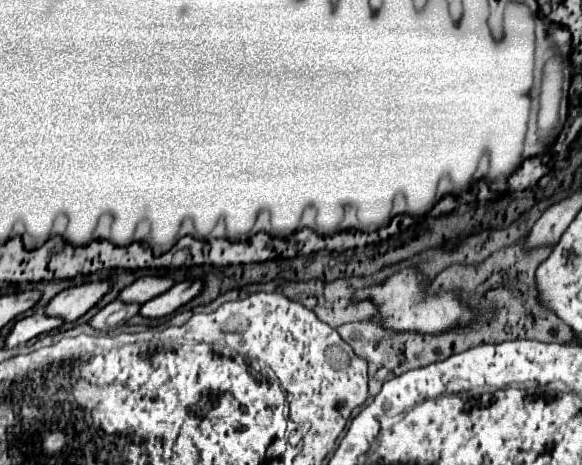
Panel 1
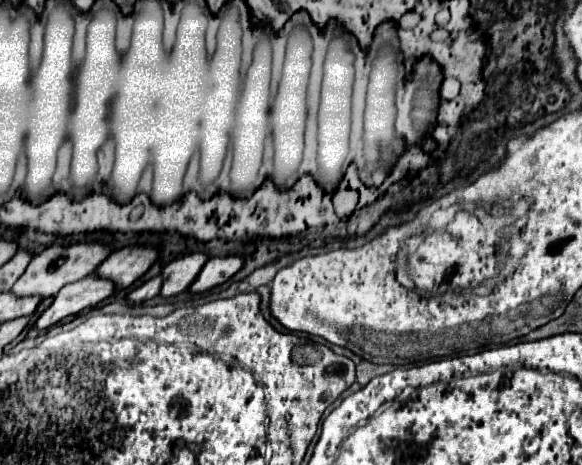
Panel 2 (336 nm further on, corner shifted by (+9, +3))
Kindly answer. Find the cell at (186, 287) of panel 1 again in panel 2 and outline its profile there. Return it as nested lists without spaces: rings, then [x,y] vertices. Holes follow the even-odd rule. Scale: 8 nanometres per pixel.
[[[226,256],[226,258],[210,258],[196,280],[190,284],[188,292],[190,294],[200,294],[208,292],[218,284],[224,284],[228,278],[232,278],[238,270],[242,268],[242,258],[240,256]]]

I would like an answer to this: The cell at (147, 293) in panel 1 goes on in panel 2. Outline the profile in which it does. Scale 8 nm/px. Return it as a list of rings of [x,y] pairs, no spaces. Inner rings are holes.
[[[188,254],[188,256],[182,256],[182,258],[170,262],[168,266],[164,266],[160,272],[162,280],[164,280],[160,296],[170,298],[170,296],[184,292],[188,288],[188,284],[192,284],[192,280],[198,276],[198,272],[206,260],[208,260],[208,256],[204,256],[204,254]]]

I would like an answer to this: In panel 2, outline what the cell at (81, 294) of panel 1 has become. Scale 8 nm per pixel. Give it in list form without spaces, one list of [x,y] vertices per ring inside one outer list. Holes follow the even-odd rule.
[[[128,246],[122,250],[112,252],[100,266],[94,270],[96,276],[106,278],[114,284],[114,290],[122,290],[132,286],[156,260],[154,248],[140,248],[140,246]]]

